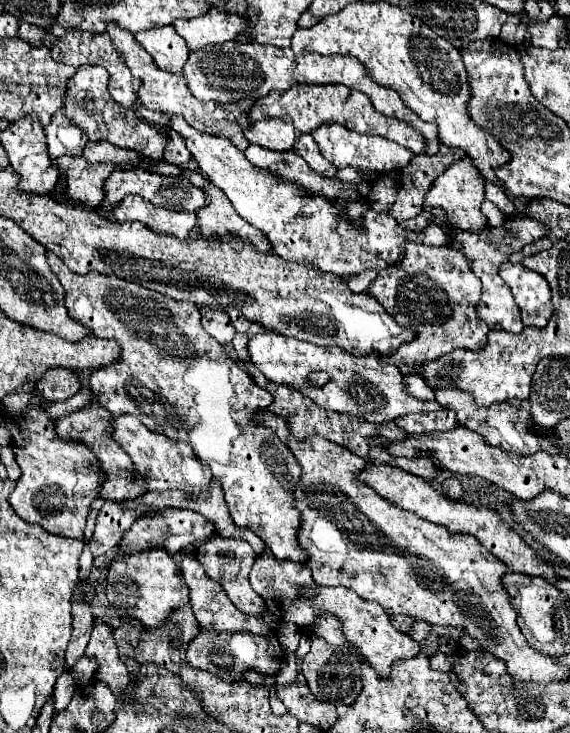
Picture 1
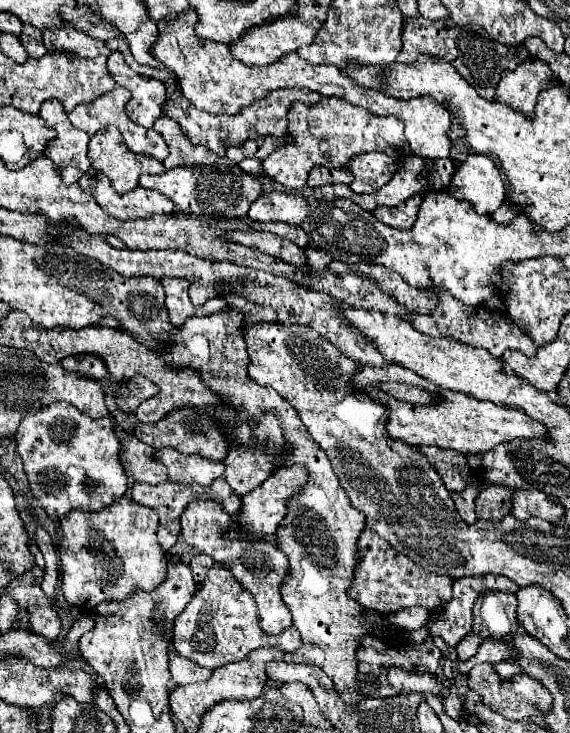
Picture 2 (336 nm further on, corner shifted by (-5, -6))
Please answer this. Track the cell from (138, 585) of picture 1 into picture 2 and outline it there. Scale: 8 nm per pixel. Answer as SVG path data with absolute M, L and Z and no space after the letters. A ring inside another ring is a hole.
M122 497L104 511L70 511L58 523L60 591L72 605L94 609L102 601L122 601L134 589L152 591L166 575L164 551L158 545L158 515L150 507Z

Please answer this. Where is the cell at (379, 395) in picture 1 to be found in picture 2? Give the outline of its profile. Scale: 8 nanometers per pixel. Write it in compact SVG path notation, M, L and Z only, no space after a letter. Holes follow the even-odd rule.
M364 365L364 369L352 377L352 383L368 391L372 399L382 401L388 407L388 435L392 439L404 439L408 445L414 445L414 447L434 445L440 449L454 449L456 453L462 453L462 455L470 455L470 453L480 455L516 437L546 439L546 427L540 421L534 421L528 415L524 415L524 409L496 405L490 401L478 401L478 399L472 399L472 395L464 395L464 393L450 391L450 389L440 389L428 383L426 379L422 379L420 375L416 375L414 371L408 371L400 365L388 365L388 367ZM388 381L404 381L410 385L420 385L424 389L438 391L444 399L438 405L412 405L406 401L398 401L380 389L380 385Z

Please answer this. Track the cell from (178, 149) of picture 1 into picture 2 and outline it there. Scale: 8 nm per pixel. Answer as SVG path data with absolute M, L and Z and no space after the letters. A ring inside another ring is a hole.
M168 115L156 119L154 129L164 137L170 149L170 155L164 159L166 169L182 165L212 165L216 161L216 155L208 147L192 145L190 139L180 131L180 125L174 119L168 119Z

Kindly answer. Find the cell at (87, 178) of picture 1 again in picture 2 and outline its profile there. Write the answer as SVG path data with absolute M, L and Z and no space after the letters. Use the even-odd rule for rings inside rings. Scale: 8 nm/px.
M106 127L90 139L88 157L92 161L92 167L102 171L112 181L112 187L118 195L136 189L140 175L166 171L158 159L128 151L116 127Z

